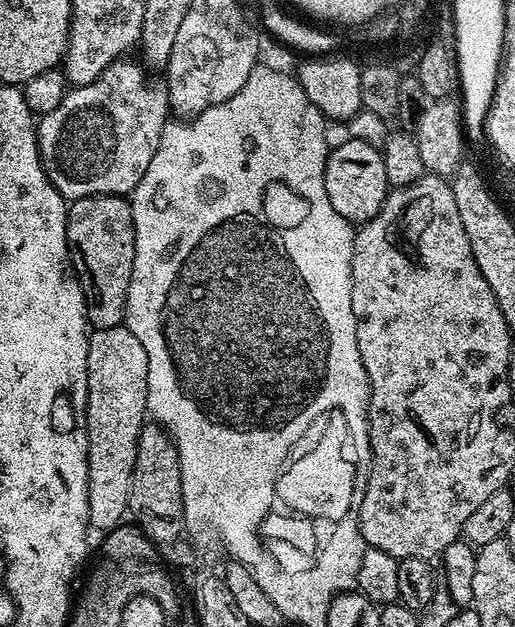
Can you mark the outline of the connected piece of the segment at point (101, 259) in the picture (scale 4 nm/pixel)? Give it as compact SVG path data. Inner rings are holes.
M120 195L75 198L68 207L66 239L76 278L79 279L84 292L84 308L88 311L89 326L92 329L105 329L121 324L126 311L126 295L130 291L130 279L134 271L134 223L131 204Z

